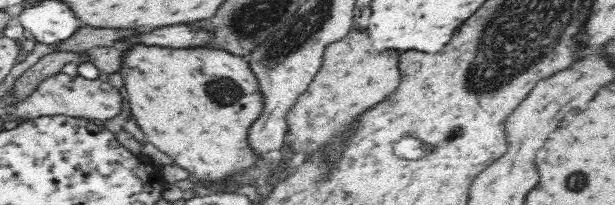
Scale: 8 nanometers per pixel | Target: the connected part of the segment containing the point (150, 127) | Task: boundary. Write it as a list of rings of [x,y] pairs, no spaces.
[[[135,47],[125,53],[123,78],[127,89],[128,105],[133,119],[151,142],[183,167],[195,185],[233,185],[233,177],[257,167],[261,155],[251,147],[249,133],[253,123],[265,111],[265,96],[259,79],[249,67],[249,59],[226,51],[185,51],[163,47]]]

